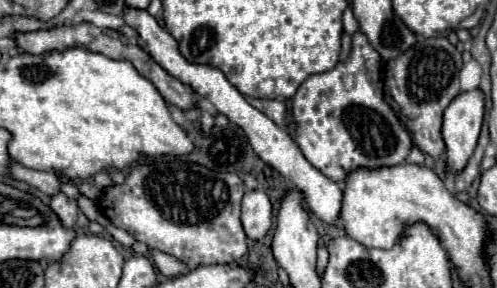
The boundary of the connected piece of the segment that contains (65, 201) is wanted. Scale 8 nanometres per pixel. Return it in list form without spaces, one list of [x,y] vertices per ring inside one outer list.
[[[57,193],[51,197],[51,209],[59,217],[65,229],[71,229],[77,221],[77,201],[65,197],[63,193]]]

